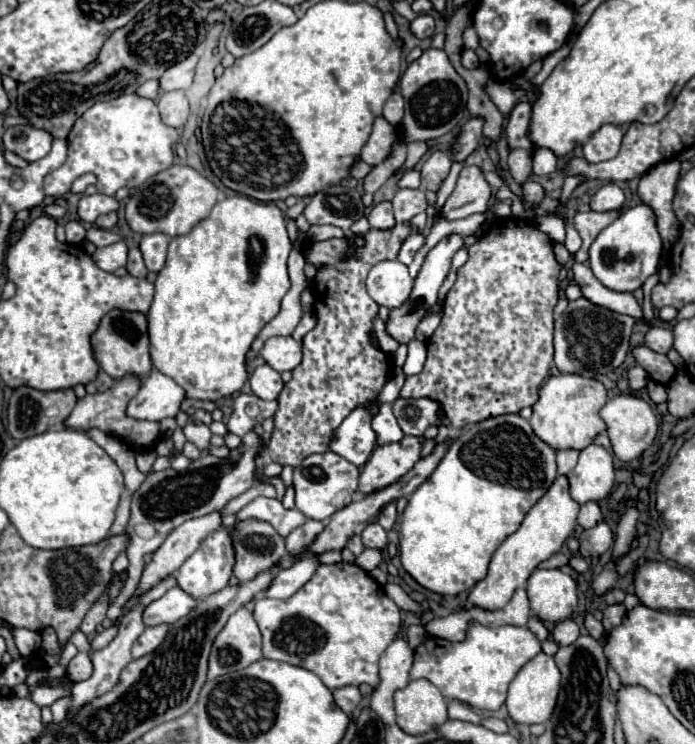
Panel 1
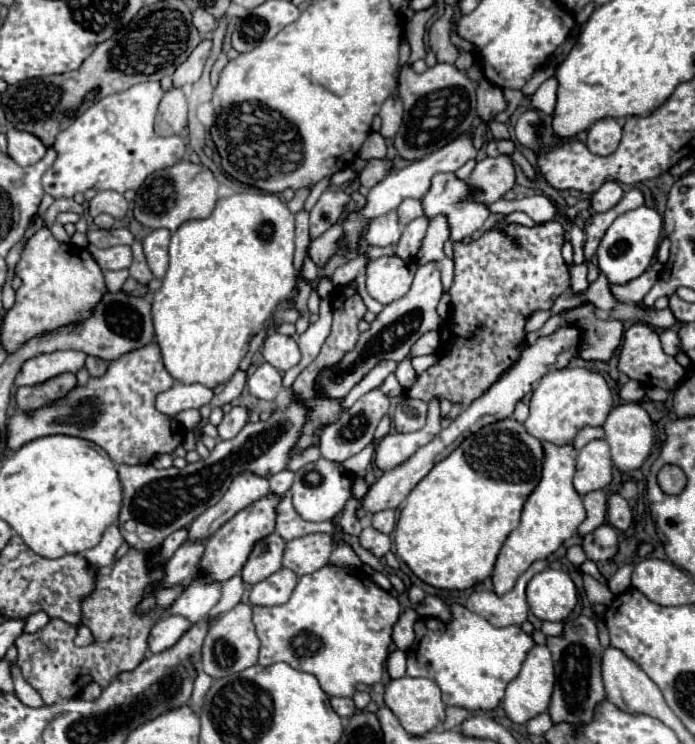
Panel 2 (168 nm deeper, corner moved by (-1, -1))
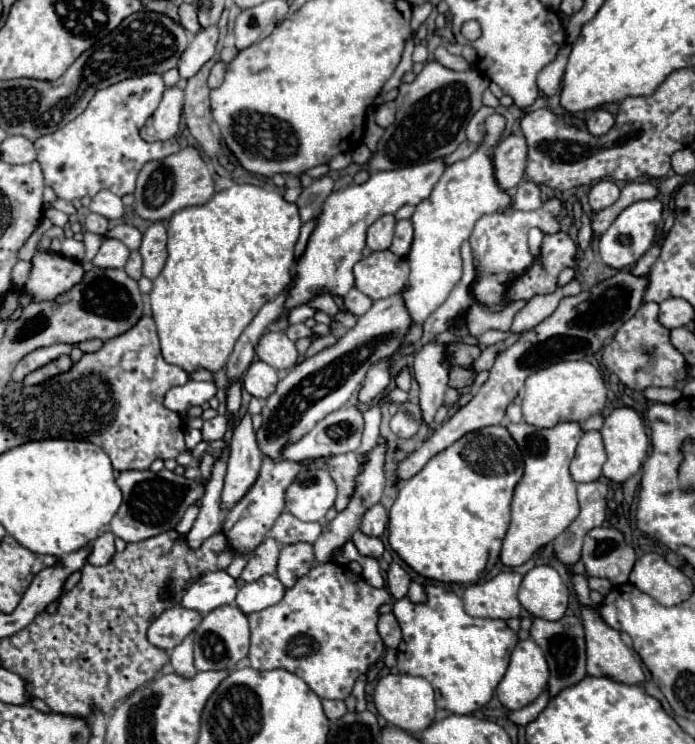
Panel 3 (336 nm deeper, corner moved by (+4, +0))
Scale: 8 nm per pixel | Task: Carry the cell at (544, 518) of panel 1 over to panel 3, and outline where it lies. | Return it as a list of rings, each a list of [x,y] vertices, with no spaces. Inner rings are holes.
[[[526,421],[506,423],[512,439],[524,457],[524,475],[518,481],[512,497],[512,523],[504,537],[500,559],[506,567],[518,567],[526,563],[542,545],[554,541],[576,517],[576,483],[570,477],[570,461],[574,457],[576,445],[582,437],[582,427],[578,421],[564,421],[550,429],[536,429]]]

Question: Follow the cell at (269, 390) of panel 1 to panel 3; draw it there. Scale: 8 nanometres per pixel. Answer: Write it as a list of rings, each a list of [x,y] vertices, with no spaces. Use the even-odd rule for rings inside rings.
[[[254,361],[248,371],[242,377],[244,389],[258,397],[258,399],[266,399],[268,395],[274,393],[276,383],[278,383],[278,371],[270,365],[266,365],[264,361]]]

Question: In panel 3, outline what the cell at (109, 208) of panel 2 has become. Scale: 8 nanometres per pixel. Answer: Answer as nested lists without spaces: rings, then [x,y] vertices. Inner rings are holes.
[[[106,189],[92,197],[92,203],[90,203],[88,209],[92,213],[100,213],[106,219],[120,219],[122,213],[124,213],[122,199],[118,195],[114,195],[112,191],[106,191]]]

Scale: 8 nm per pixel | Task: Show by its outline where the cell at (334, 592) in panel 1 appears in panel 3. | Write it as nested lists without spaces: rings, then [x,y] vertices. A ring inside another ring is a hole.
[[[324,563],[314,565],[302,579],[296,581],[292,589],[286,591],[280,603],[248,615],[250,619],[250,667],[258,671],[286,669],[298,675],[320,699],[346,699],[352,693],[356,679],[368,671],[372,663],[382,655],[384,643],[376,631],[378,607],[390,603],[386,589],[376,589],[368,585],[360,575],[352,573],[346,565]]]

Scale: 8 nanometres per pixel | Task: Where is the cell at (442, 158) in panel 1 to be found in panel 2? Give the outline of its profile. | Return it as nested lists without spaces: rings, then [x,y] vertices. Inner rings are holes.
[[[447,172],[433,176],[431,188],[423,196],[423,210],[427,218],[433,218],[437,214],[447,216],[451,228],[449,240],[453,242],[471,236],[485,224],[489,216],[485,204],[471,200],[467,184],[457,180],[455,174]]]

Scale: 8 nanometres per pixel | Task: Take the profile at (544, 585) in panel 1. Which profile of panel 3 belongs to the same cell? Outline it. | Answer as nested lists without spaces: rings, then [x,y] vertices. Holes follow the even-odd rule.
[[[538,565],[524,575],[518,601],[530,615],[556,621],[566,613],[568,593],[568,587],[554,567]]]

